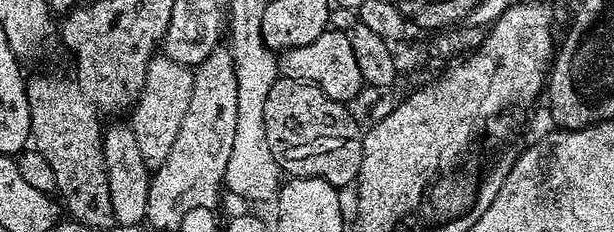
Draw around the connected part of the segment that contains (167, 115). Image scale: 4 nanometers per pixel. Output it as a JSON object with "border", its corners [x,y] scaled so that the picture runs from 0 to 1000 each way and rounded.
{"border":[[[251,246],[243,267],[230,414],[213,478],[220,608],[226,608],[233,694],[243,724],[261,720],[272,659],[279,659],[279,625],[285,625],[285,591],[292,591],[292,539],[298,539],[298,487],[305,487],[305,453],[311,453],[313,379],[314,306],[306,284],[270,246]]]}

